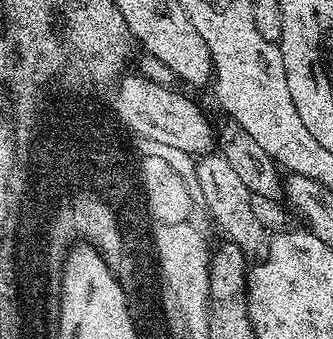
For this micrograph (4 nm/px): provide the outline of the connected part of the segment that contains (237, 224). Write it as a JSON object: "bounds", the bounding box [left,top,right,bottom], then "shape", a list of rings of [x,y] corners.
{"bounds":[195,153,267,257],"shape":[[[206,153],[195,163],[196,181],[202,195],[202,199],[211,215],[215,219],[225,238],[242,248],[244,253],[254,257],[261,254],[266,247],[267,228],[254,214],[250,201],[253,194],[243,184],[239,175],[231,168],[228,161],[221,153]]]}

